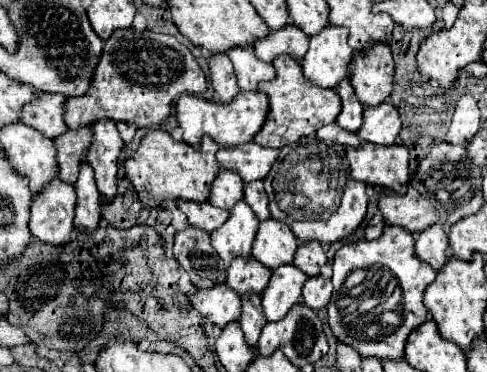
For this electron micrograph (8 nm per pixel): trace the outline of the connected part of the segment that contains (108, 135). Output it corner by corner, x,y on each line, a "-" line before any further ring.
97,121
97,125
91,125
91,131
93,141
85,155
95,171
99,193
113,199
117,195
117,159
123,149
123,139
113,121

